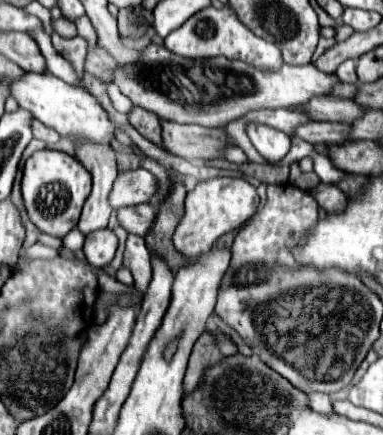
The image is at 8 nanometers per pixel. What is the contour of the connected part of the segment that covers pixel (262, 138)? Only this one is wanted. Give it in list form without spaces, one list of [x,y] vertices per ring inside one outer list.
[[[251,126],[251,128],[247,128],[247,134],[249,134],[253,146],[257,148],[257,152],[269,164],[281,162],[285,158],[285,154],[291,150],[291,136],[287,136],[285,132],[279,132],[275,128]]]

